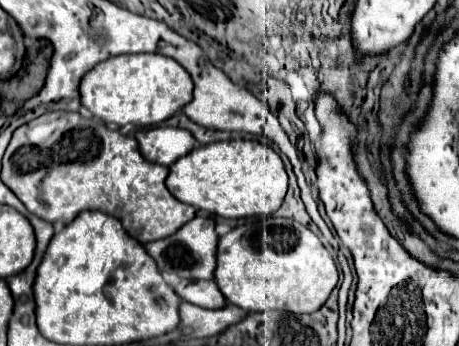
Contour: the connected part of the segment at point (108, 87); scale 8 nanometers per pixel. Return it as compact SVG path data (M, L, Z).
M123 54L113 56L81 80L81 104L103 122L117 126L137 124L141 128L161 124L177 114L193 98L193 82L189 72L163 54Z

